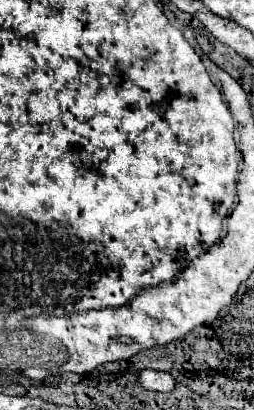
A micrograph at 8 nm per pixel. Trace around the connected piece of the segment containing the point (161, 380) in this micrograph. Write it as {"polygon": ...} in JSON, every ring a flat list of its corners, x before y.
{"polygon":[[144,369,140,373,140,381,144,389,150,389,150,391,172,391,176,387,176,379,166,371]]}

